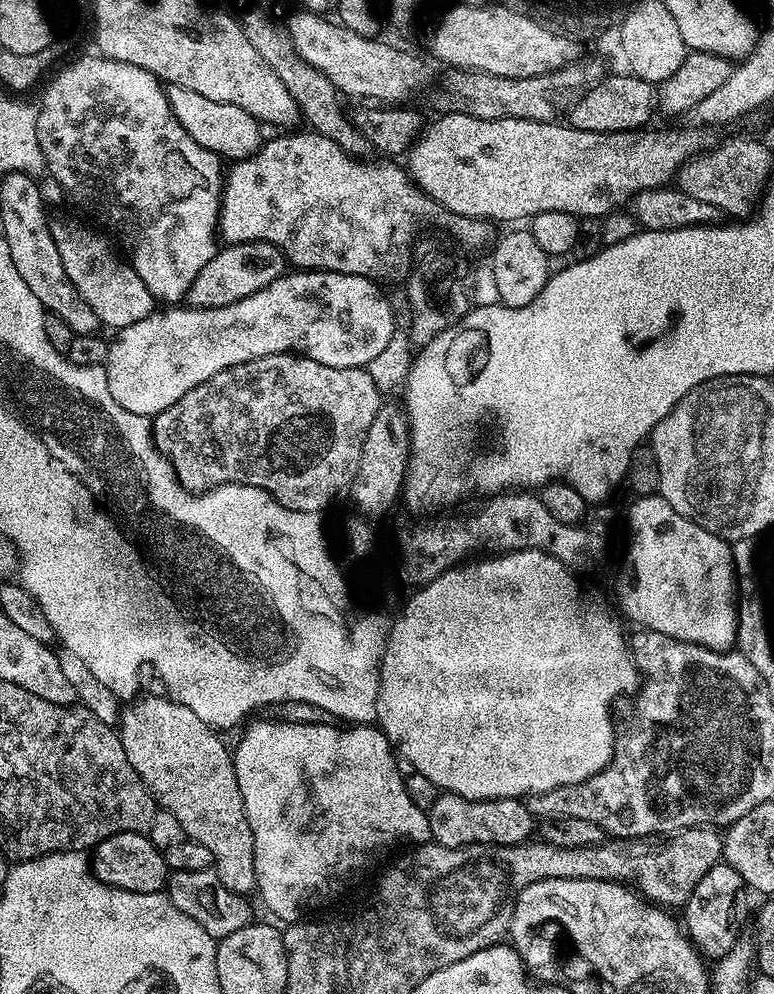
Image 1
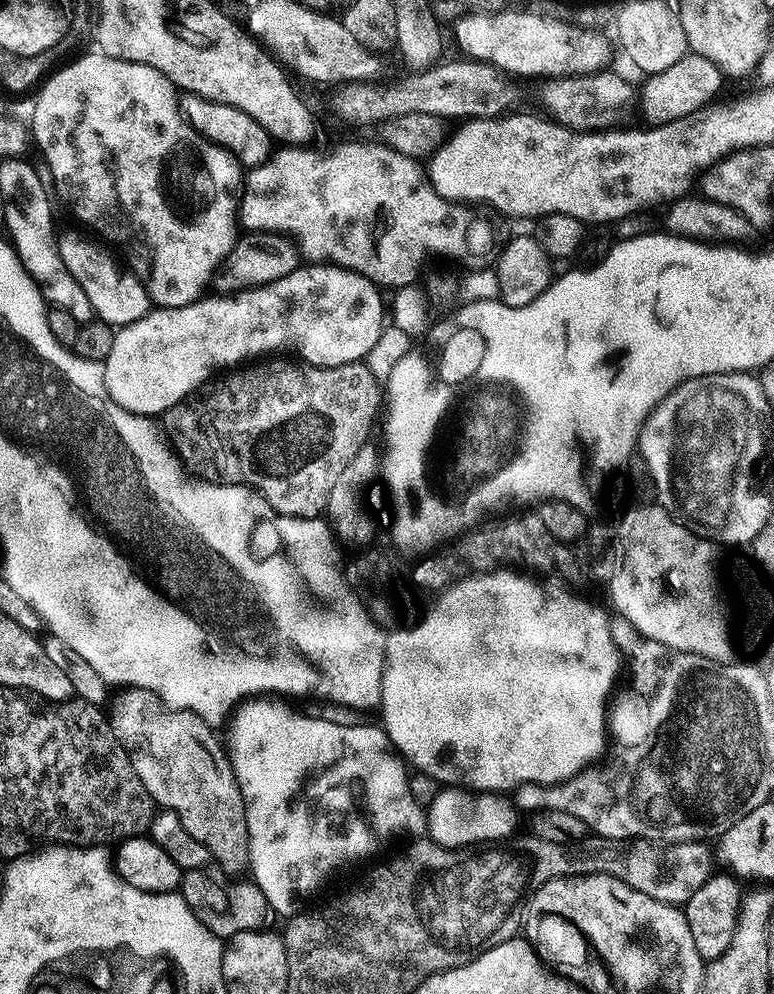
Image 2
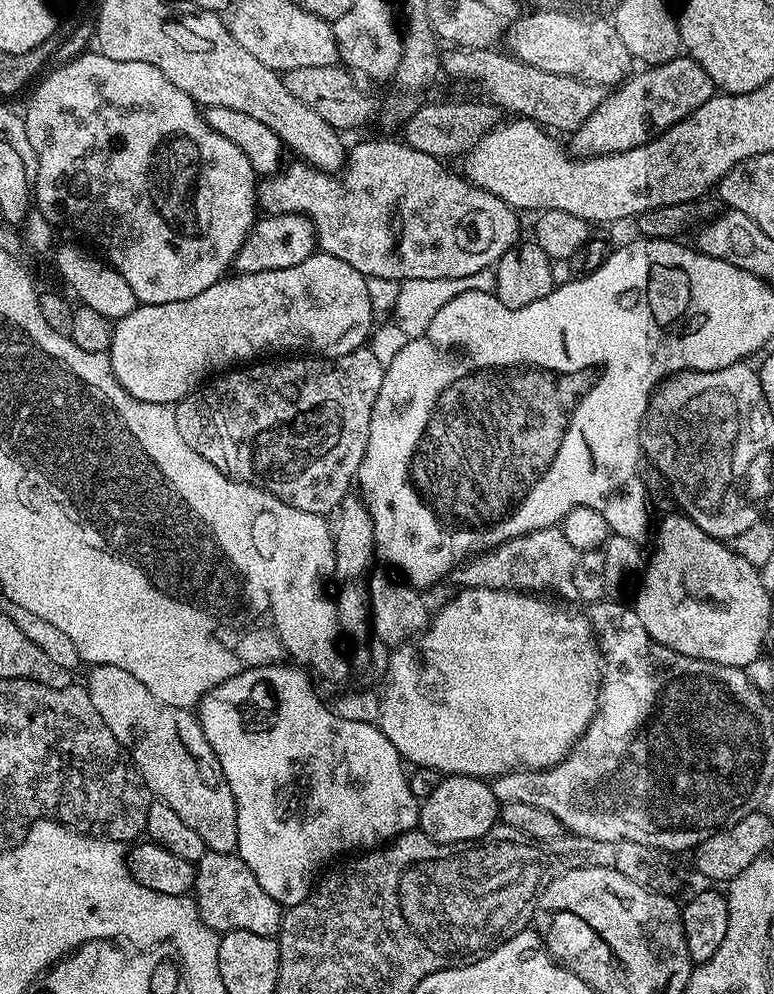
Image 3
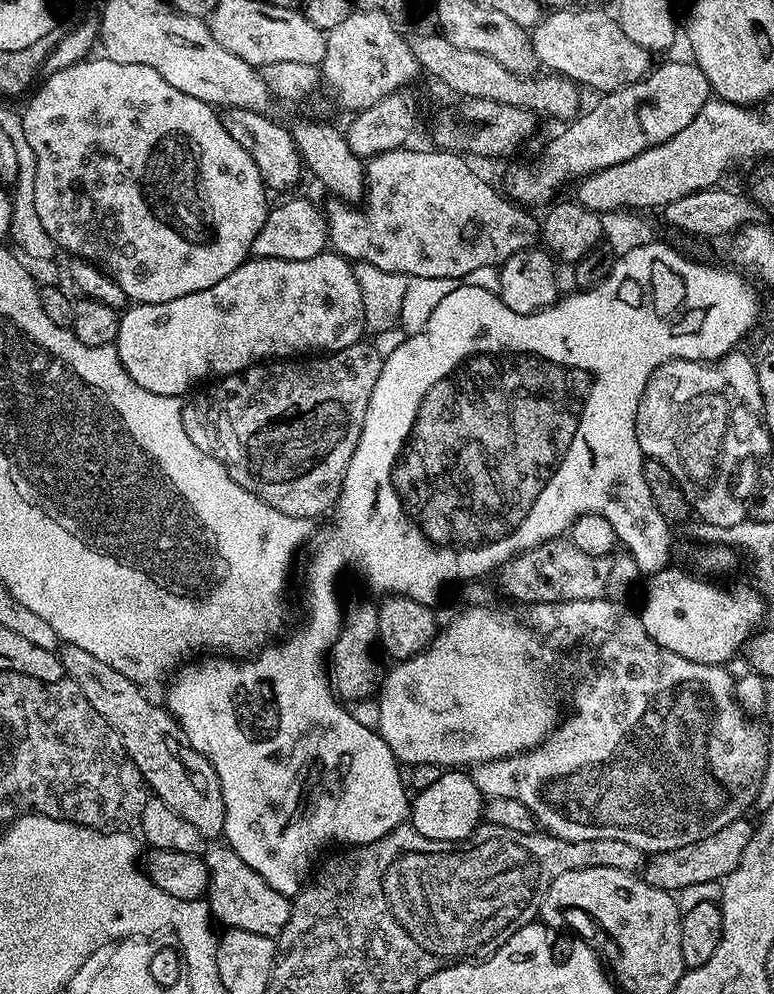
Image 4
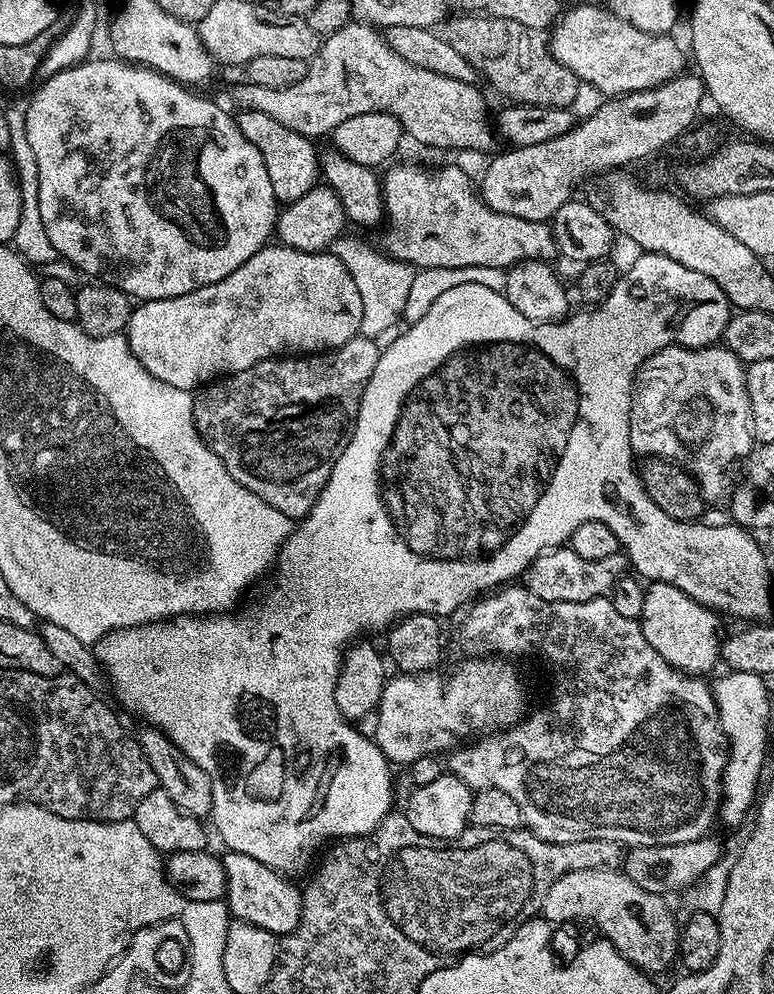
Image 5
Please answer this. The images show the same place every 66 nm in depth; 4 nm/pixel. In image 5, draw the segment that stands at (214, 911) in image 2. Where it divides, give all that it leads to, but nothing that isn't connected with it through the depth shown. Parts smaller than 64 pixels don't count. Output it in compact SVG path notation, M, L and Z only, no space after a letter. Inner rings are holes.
M225 851L222 856L224 869L226 870L226 890L224 896L228 911L237 920L244 920L248 924L258 926L262 930L271 932L273 936L279 938L293 932L298 926L300 915L302 914L302 892L299 887L295 888L291 884L287 875L275 872L270 866L262 866L258 858L250 858L250 854L241 852Z

